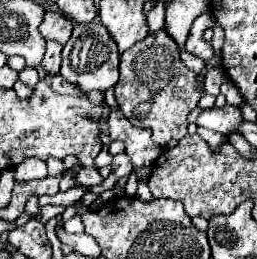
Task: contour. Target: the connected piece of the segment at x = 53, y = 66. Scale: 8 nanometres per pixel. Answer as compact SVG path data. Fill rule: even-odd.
M47 41L47 51L45 51L45 57L43 57L43 67L47 73L59 73L59 67L61 67L61 51L63 51L63 45L57 43L57 41Z

